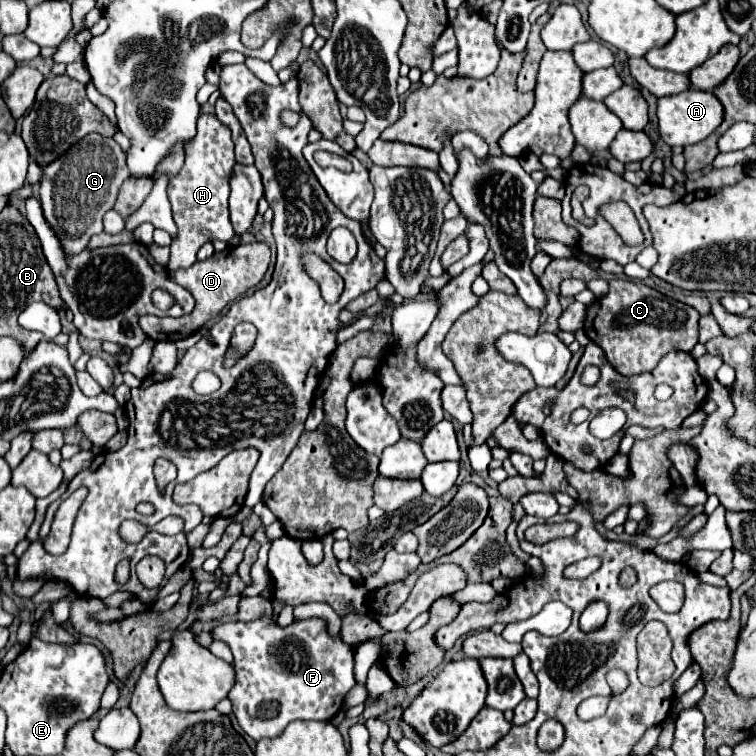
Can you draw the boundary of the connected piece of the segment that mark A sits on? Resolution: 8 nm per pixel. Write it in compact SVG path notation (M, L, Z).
M686 89L678 95L668 95L658 99L658 133L670 145L694 145L704 141L722 123L722 105L710 91Z

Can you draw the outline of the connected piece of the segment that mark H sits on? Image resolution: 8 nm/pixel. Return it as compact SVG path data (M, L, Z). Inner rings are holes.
M202 113L198 117L196 137L192 137L186 143L184 153L186 153L184 167L180 169L178 175L170 179L168 185L168 199L178 227L178 233L170 243L170 261L166 265L168 271L186 269L194 265L196 251L206 241L222 239L228 243L234 237L234 229L228 219L228 193L230 193L228 177L232 167L236 165L230 129L222 125L214 115Z

